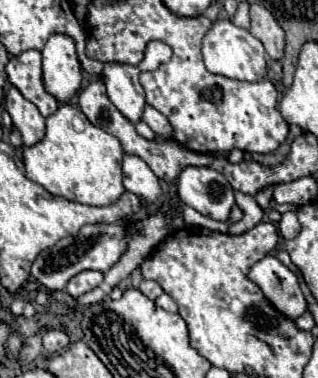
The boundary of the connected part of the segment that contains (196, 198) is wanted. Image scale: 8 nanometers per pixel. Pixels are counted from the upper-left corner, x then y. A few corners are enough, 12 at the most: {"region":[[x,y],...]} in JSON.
{"region":[[214,168],[178,176],[180,202],[214,220],[234,206],[230,182]]}

